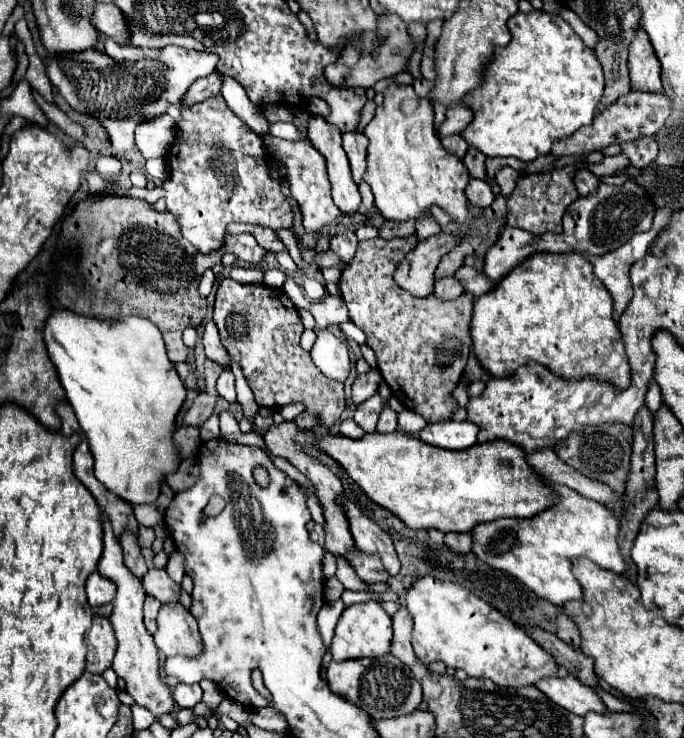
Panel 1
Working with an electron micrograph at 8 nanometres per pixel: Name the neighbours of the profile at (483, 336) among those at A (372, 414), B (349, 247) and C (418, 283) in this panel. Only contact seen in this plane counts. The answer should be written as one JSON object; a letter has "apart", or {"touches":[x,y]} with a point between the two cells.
{"A":"apart","B":"apart","C":"apart"}

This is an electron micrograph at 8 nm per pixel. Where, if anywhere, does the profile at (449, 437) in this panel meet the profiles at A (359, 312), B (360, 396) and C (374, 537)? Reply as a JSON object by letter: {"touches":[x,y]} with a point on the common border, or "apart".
{"A":{"touches":[440,421]},"B":"apart","C":"apart"}

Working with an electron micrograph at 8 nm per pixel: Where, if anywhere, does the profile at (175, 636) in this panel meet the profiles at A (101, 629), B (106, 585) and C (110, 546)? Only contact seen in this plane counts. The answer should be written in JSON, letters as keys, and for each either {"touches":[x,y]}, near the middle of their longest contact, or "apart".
{"A":"apart","B":"apart","C":{"touches":[156,646]}}

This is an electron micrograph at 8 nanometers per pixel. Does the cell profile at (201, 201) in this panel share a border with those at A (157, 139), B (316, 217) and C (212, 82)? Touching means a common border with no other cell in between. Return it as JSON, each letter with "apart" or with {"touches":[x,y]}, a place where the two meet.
{"A":{"touches":[173,141]},"B":{"touches":[265,147]},"C":{"touches":[201,101]}}

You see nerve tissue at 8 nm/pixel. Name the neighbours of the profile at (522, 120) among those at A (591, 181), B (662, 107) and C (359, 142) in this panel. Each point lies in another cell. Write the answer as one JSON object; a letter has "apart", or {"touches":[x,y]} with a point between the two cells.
{"A":"apart","B":{"touches":[573,133]},"C":"apart"}

